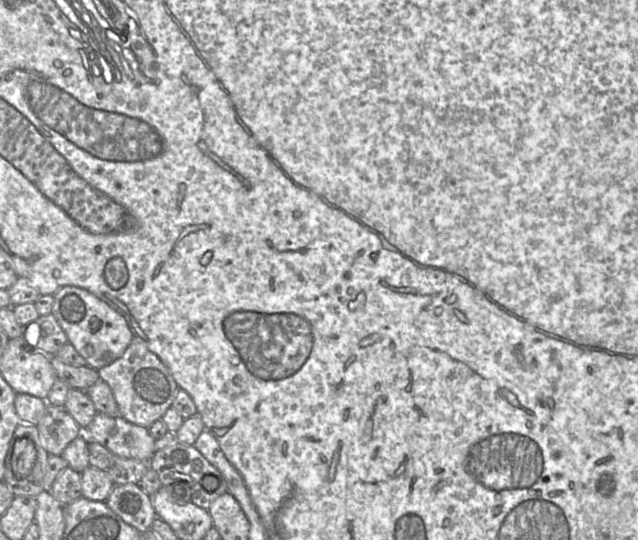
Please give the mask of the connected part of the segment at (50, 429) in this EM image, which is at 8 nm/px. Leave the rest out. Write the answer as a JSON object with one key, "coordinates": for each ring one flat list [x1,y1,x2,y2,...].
{"coordinates":[[52,405,47,406,44,417,36,426,40,435,42,446,49,454,52,455,61,455,63,450,71,441,83,434,83,429,64,408]]}

